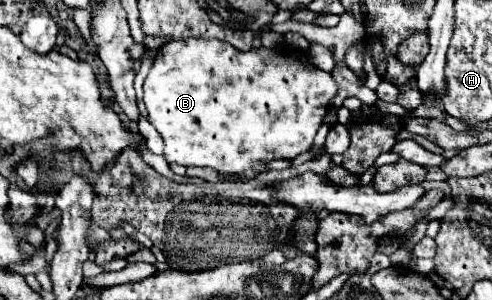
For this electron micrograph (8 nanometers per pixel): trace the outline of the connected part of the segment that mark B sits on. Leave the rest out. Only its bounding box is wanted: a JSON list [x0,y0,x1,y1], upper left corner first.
[143,39,337,175]

